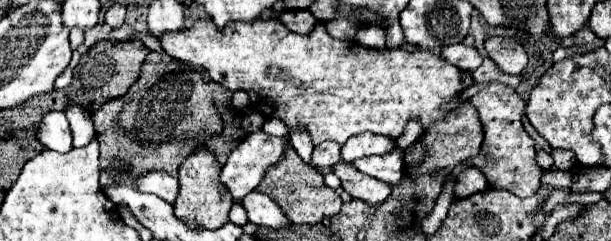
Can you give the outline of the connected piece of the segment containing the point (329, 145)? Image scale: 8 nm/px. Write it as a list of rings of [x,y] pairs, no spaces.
[[[324,141],[320,145],[314,147],[312,151],[312,167],[320,169],[320,167],[332,167],[340,161],[340,145],[338,143],[332,143],[332,141]]]

